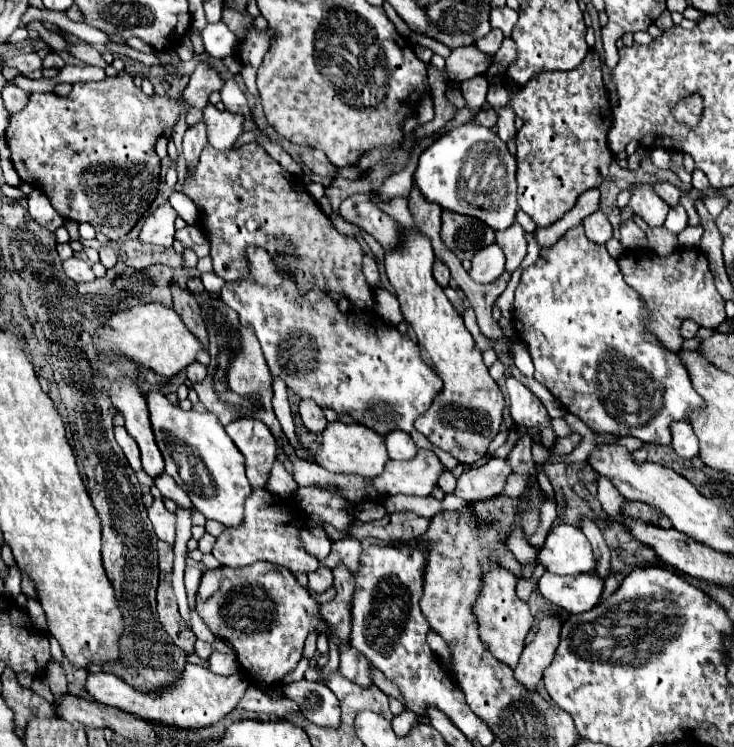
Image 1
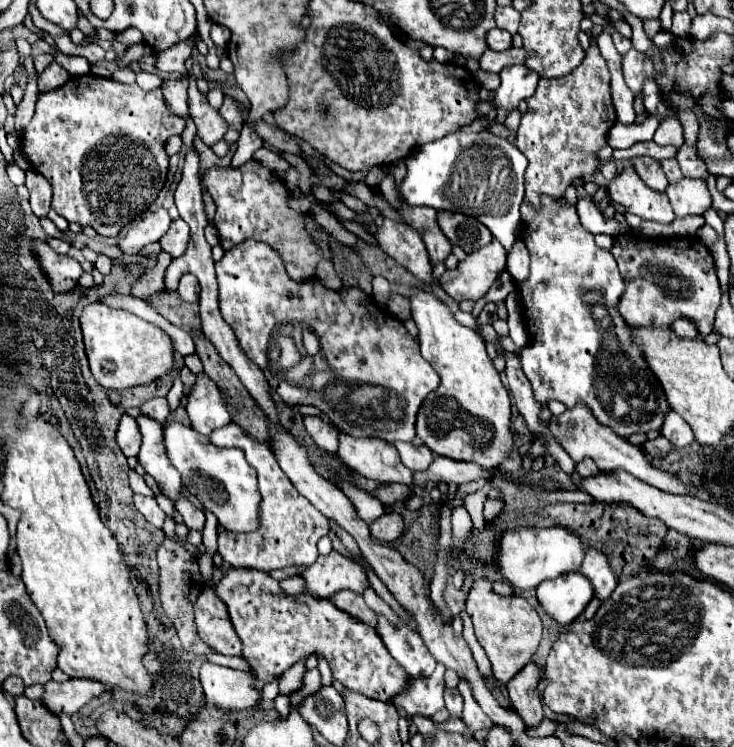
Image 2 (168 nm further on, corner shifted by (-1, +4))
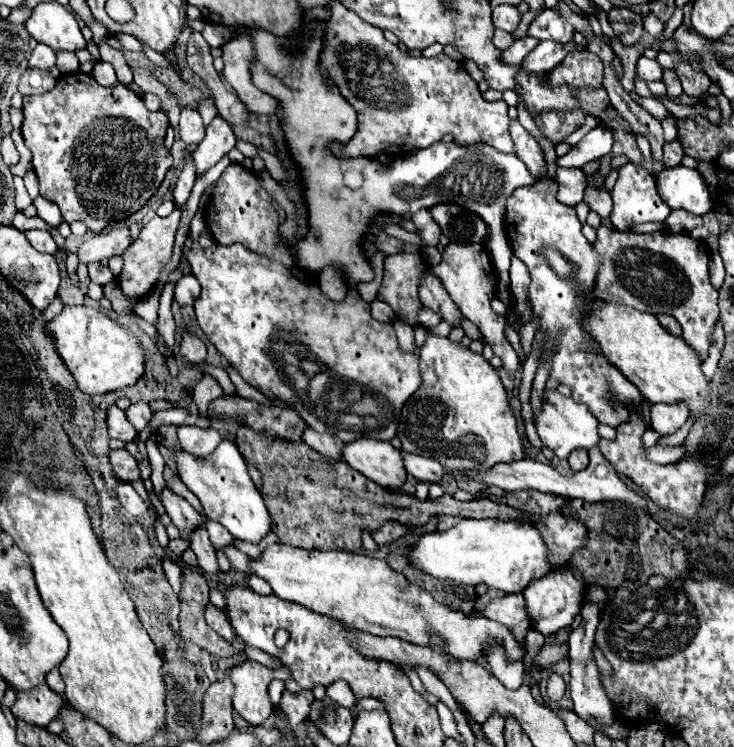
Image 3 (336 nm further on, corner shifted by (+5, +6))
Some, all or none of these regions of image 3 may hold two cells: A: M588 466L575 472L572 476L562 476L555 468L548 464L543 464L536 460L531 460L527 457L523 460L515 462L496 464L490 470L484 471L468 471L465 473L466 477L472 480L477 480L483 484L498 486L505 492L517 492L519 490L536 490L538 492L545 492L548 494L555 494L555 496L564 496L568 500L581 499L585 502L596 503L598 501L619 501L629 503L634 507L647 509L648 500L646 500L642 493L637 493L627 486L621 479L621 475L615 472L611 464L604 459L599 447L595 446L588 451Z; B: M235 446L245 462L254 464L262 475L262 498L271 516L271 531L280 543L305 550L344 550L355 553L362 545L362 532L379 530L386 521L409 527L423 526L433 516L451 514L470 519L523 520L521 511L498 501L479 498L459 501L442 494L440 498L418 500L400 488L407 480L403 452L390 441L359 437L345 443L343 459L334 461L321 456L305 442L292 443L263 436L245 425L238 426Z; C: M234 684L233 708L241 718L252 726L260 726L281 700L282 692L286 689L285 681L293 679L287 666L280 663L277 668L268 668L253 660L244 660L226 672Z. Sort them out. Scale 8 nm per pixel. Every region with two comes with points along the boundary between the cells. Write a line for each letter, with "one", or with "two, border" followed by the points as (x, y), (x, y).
A: one
B: two, border (343, 458), (351, 467), (381, 486), (399, 489)
C: two, border (284, 681), (274, 678), (268, 685), (268, 695), (274, 708)

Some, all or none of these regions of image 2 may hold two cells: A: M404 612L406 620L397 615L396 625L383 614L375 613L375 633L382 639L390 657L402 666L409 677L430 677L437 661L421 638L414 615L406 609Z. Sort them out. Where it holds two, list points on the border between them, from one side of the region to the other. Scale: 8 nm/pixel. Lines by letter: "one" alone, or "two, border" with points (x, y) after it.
A: one

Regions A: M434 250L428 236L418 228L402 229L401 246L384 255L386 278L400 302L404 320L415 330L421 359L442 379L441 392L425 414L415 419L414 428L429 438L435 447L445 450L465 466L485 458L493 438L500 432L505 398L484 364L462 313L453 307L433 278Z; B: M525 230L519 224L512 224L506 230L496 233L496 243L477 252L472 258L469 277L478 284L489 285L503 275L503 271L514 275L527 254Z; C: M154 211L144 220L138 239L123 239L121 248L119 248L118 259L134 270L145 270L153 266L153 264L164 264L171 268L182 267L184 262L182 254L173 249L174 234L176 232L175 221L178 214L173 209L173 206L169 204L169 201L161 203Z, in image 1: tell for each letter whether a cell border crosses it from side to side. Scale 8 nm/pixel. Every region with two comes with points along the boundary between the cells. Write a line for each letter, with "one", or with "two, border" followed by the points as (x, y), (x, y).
A: one
B: two, border (496, 242), (505, 256), (506, 270)
C: two, border (137, 240), (142, 243), (172, 247)

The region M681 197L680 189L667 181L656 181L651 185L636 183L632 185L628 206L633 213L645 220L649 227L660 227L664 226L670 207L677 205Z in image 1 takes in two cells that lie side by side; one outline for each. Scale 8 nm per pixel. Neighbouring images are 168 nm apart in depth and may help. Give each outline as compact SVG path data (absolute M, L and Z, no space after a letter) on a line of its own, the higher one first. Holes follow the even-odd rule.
M656 181L650 186L652 186L656 194L670 207L677 205L681 200L682 195L680 189L667 181Z
M633 184L628 206L641 216L649 227L664 226L670 206L662 200L650 184Z

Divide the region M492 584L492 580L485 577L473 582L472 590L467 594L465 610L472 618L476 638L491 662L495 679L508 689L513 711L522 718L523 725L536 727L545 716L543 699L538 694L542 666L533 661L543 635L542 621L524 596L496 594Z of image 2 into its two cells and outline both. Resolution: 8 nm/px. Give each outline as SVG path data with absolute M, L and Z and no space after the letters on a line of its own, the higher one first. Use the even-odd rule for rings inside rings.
M485 577L473 582L472 590L467 594L465 610L472 618L476 638L491 662L495 679L507 684L526 664L533 661L541 643L543 625L528 599L521 595L496 594L492 584L492 580Z
M531 661L505 684L513 711L527 727L538 726L545 716L543 699L538 694L541 668L539 663Z

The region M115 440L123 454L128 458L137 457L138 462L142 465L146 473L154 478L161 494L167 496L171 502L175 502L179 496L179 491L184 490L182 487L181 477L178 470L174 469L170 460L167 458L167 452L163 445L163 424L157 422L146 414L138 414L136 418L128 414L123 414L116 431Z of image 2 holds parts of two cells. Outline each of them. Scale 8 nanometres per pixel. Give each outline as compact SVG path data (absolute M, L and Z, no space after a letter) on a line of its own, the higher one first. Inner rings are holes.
M123 414L116 431L115 440L123 454L128 458L138 457L141 448L141 435L136 419L128 414Z
M146 414L136 416L137 426L141 435L141 448L138 462L146 473L154 478L161 494L175 502L182 487L178 470L174 469L163 445L163 424Z

